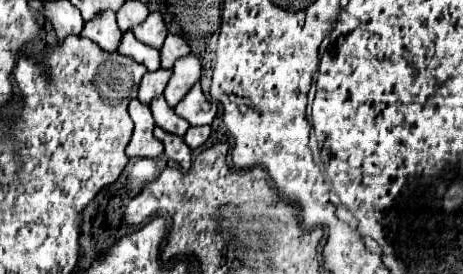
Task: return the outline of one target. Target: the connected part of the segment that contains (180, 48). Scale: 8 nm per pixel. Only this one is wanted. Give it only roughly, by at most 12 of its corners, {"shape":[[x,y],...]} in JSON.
{"shape":[[169,34],[161,48],[161,68],[189,56],[183,38]]}

